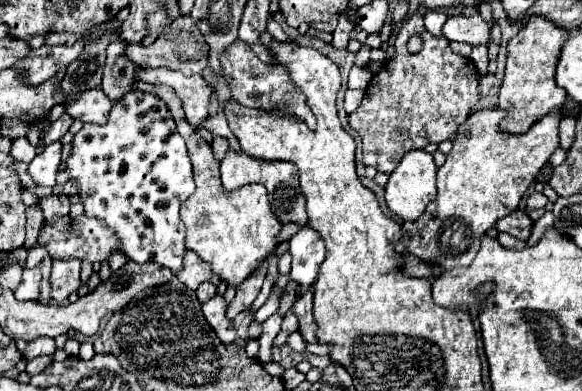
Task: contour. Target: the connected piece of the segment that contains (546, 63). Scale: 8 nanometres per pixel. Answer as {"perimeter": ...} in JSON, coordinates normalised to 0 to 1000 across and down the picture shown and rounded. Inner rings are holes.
{"perimeter":[[[911,43],[893,84],[873,110],[873,161],[866,212],[859,223],[856,274],[873,284],[873,299],[859,315],[863,335],[904,340],[911,320],[945,289],[945,279],[962,274],[973,253],[973,233],[952,212],[952,171],[959,166],[959,141],[966,110],[973,110],[973,74],[962,74],[945,49]]]}

